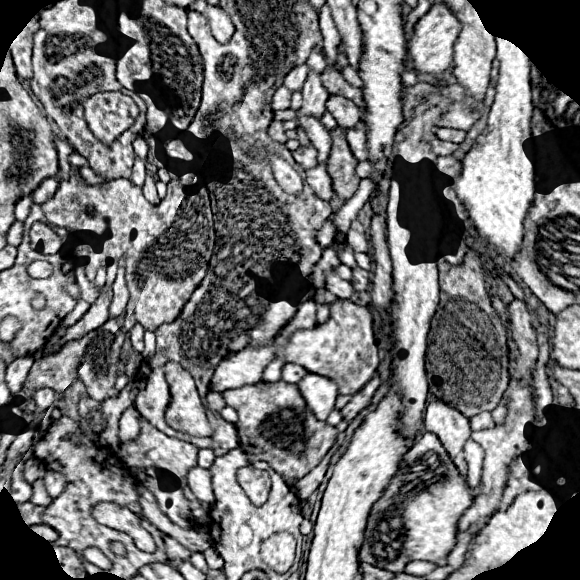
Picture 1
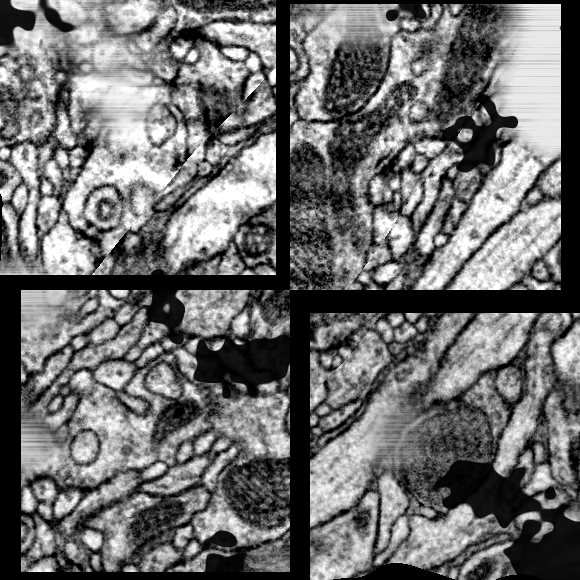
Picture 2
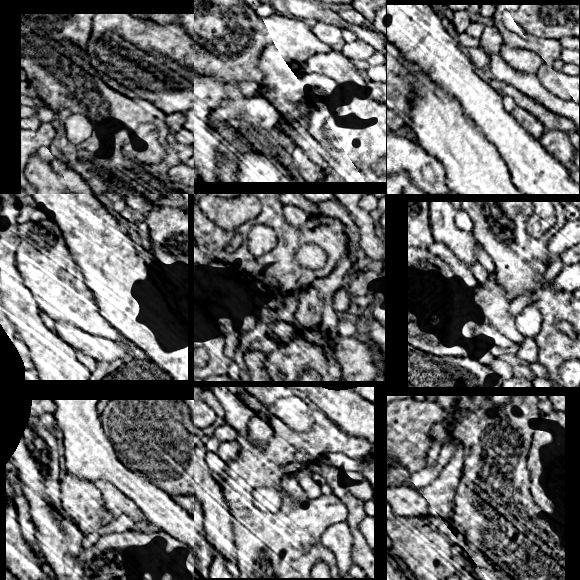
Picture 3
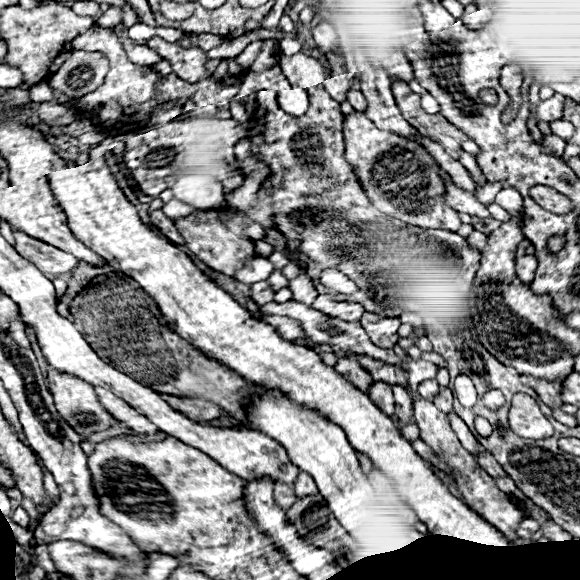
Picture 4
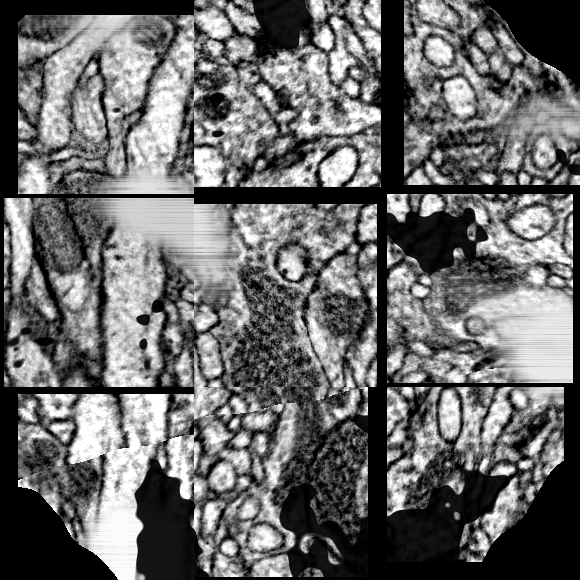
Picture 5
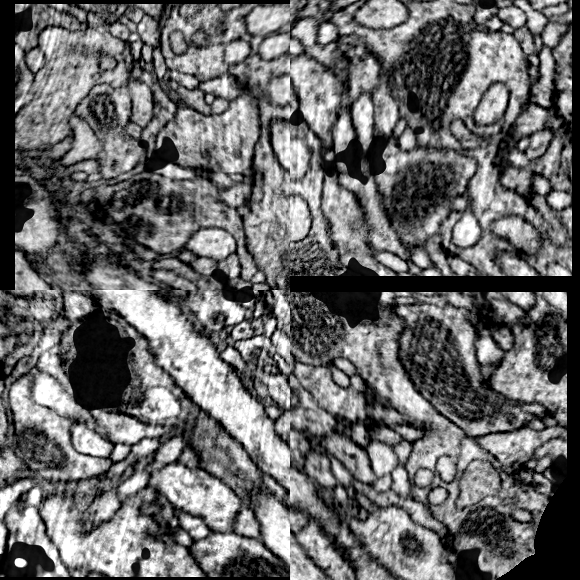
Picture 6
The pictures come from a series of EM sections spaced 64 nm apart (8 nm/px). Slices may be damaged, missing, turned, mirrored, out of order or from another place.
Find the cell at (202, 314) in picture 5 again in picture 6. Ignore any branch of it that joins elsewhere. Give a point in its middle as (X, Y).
(270, 325)

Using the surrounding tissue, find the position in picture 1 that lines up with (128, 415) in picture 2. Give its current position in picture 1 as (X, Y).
(34, 282)

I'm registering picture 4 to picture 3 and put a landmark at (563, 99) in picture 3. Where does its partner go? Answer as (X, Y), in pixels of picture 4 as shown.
(384, 348)

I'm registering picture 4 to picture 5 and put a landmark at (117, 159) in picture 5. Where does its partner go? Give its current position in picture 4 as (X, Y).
(89, 259)

